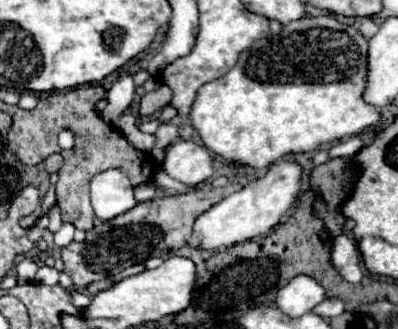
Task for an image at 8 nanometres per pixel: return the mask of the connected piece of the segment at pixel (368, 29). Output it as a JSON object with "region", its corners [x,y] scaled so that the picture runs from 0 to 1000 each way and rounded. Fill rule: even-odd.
{"region":[[[912,52],[912,58],[902,58],[902,94],[907,94],[922,119],[937,112],[937,106],[947,100],[947,88],[952,88],[952,76],[942,70],[937,52]]]}

